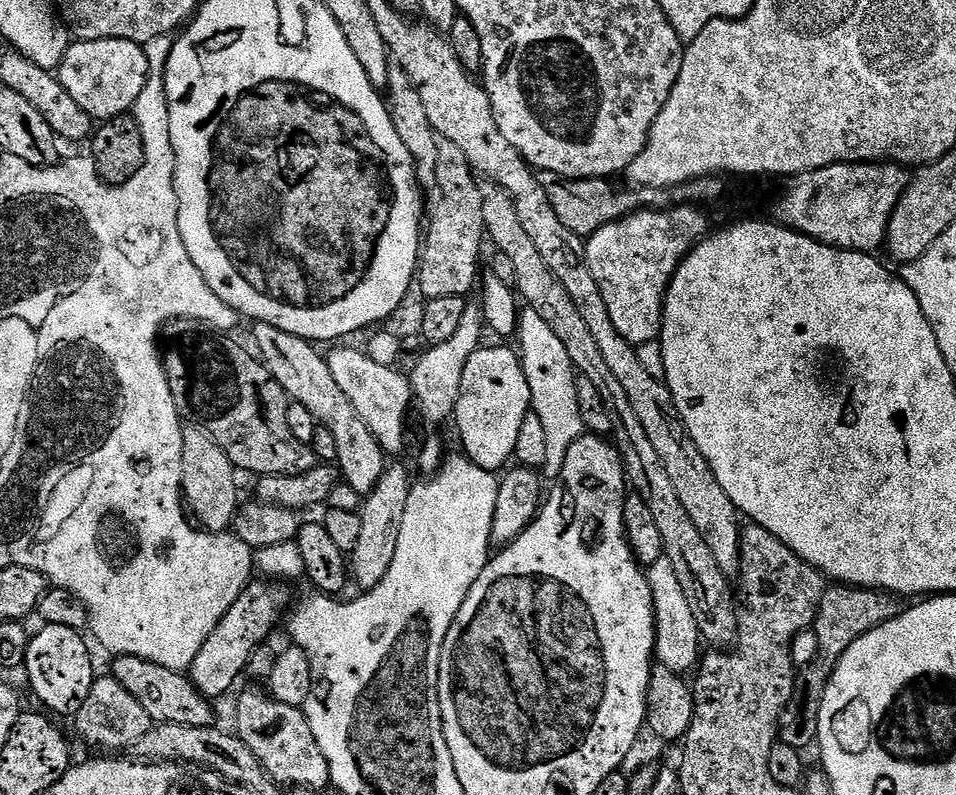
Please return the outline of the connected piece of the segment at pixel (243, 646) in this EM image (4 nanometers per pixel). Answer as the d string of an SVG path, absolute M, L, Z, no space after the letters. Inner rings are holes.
M264 578L257 579L248 583L246 590L242 590L238 602L234 602L234 606L226 610L218 626L214 626L214 634L210 634L210 638L206 638L202 645L202 650L198 650L198 658L194 658L190 669L192 685L201 694L209 698L224 696L235 686L236 679L245 675L254 650L267 641L264 639L279 626L280 619L282 624L289 611L288 592L284 588L287 587Z

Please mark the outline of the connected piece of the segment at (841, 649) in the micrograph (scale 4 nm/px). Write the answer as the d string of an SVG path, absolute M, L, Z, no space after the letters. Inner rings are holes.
M851 586L825 587L822 598L820 599L820 610L816 614L816 622L814 625L814 631L818 640L818 654L814 658L814 662L810 662L810 666L799 669L798 675L796 676L796 693L792 696L792 703L789 704L780 719L779 743L785 744L786 746L794 746L801 750L807 750L808 747L813 747L816 744L820 703L824 697L826 686L832 677L832 671L838 666L842 654L846 654L846 650L850 650L850 646L854 642L858 642L858 638L862 638L862 634L866 634L870 630L874 630L878 626L890 622L895 616L900 615L901 611L901 597L895 596L893 592L882 592L878 588L853 588Z

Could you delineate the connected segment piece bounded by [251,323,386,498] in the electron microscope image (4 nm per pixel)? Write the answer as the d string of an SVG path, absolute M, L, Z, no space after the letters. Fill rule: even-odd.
M253 323L251 328L259 359L266 366L266 370L270 370L278 386L282 386L289 401L306 406L306 410L314 414L317 425L334 434L334 443L338 445L338 458L335 463L343 483L354 486L361 498L367 496L374 490L378 478L382 478L386 467L386 453L366 426L366 422L362 422L354 406L350 406L350 398L346 398L338 382L334 382L334 374L330 374L325 353L320 353L316 349L319 347L313 341L286 334L286 330L278 330L278 326Z

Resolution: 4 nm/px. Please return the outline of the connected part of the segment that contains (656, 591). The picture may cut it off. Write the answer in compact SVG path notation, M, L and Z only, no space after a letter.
M665 559L647 565L646 575L652 595L652 609L656 615L655 659L677 674L691 673L701 659L702 641L698 622L694 622L694 614L690 606L686 606L686 593L682 590L682 582L678 582L673 564Z

